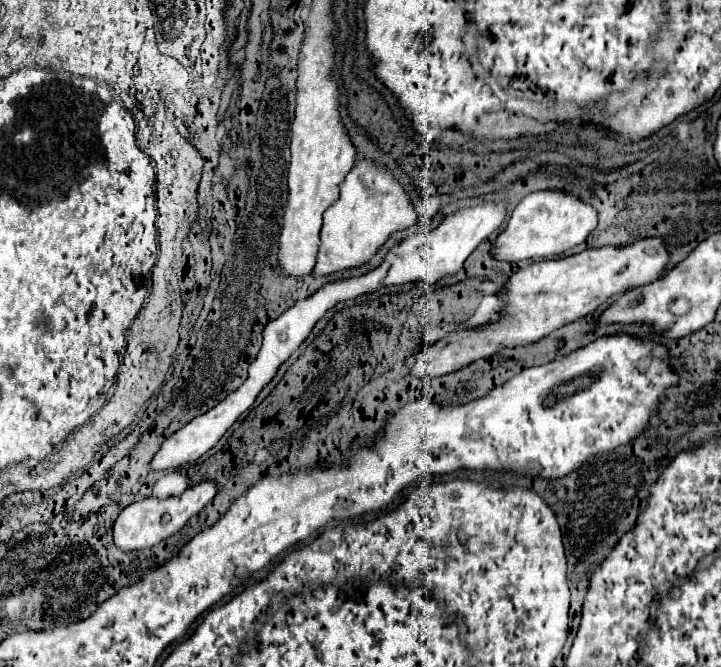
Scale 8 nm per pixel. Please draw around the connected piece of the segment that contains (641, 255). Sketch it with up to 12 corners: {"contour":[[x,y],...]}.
{"contour":[[657,239],[539,261],[503,287],[499,317],[427,351],[437,379],[531,345],[665,273]]}

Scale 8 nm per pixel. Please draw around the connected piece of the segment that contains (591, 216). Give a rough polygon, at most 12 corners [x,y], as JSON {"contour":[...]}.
{"contour":[[563,191],[527,195],[493,243],[497,261],[583,243],[597,211]]}

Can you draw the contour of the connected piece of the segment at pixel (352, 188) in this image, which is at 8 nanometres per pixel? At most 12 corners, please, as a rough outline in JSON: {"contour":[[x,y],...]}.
{"contour":[[357,161],[325,211],[315,277],[363,267],[417,223],[401,185]]}

